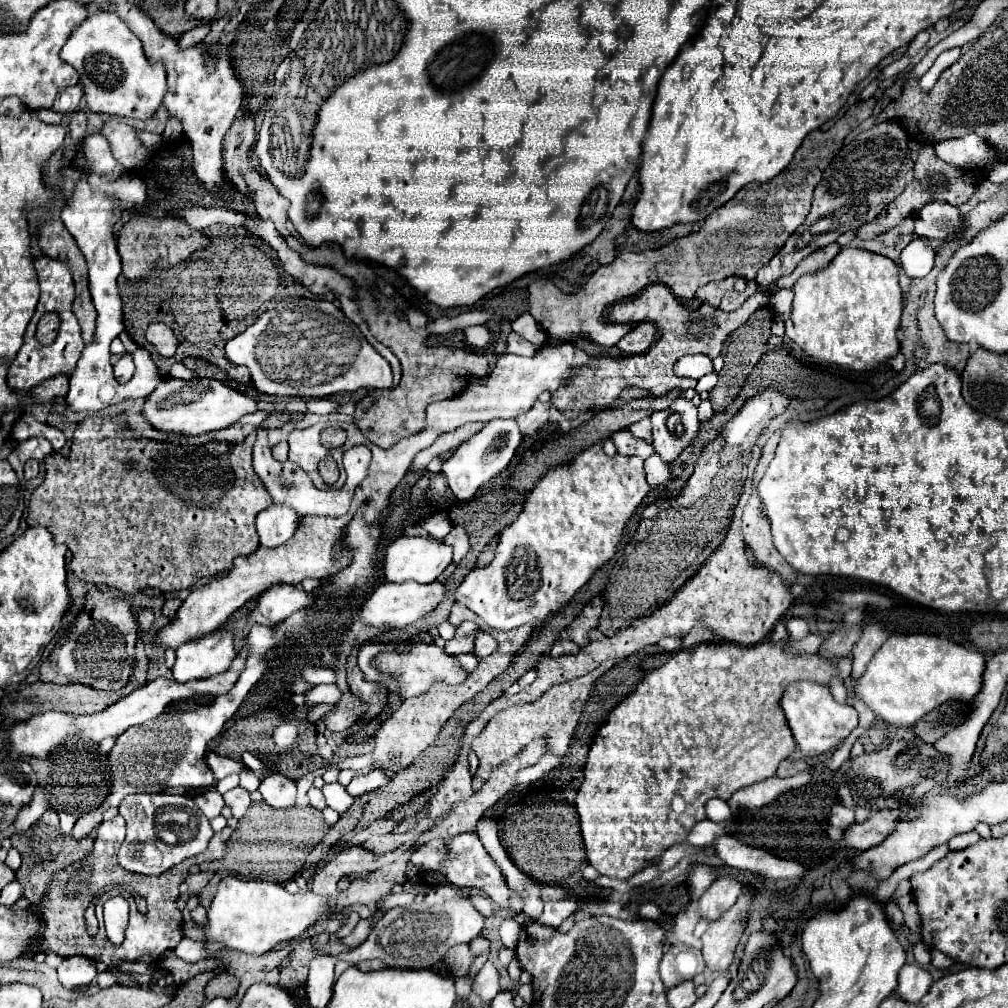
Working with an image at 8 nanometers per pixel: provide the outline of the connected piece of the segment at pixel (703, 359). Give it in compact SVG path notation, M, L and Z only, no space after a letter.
M695 354L695 356L683 356L681 360L675 362L675 374L677 376L689 376L699 380L701 376L713 372L713 360L705 354Z

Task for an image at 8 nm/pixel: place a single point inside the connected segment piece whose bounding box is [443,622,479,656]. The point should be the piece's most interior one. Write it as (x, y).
(465, 634)

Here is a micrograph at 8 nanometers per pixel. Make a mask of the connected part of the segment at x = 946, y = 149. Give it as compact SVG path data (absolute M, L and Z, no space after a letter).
M969 134L965 138L937 142L933 148L935 148L937 156L943 162L949 162L951 166L983 168L985 164L993 164L997 158L995 150L989 148L989 144L975 134Z

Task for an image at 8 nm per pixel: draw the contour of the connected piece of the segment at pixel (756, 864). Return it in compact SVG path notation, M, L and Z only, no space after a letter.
M719 836L713 840L717 856L739 870L749 870L767 878L801 878L805 868L793 860L783 860L765 848L753 848L735 836Z

